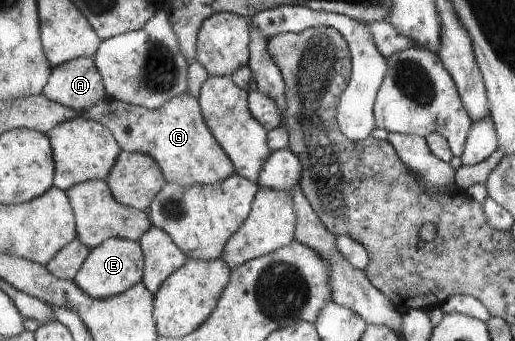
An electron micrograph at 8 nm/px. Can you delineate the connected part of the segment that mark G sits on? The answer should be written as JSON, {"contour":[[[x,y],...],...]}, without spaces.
{"contour":[[[189,93],[178,96],[158,110],[108,98],[98,106],[82,112],[84,118],[108,128],[122,151],[146,152],[161,166],[167,183],[182,187],[196,184],[214,185],[237,173],[233,161],[206,124],[201,105]]]}

